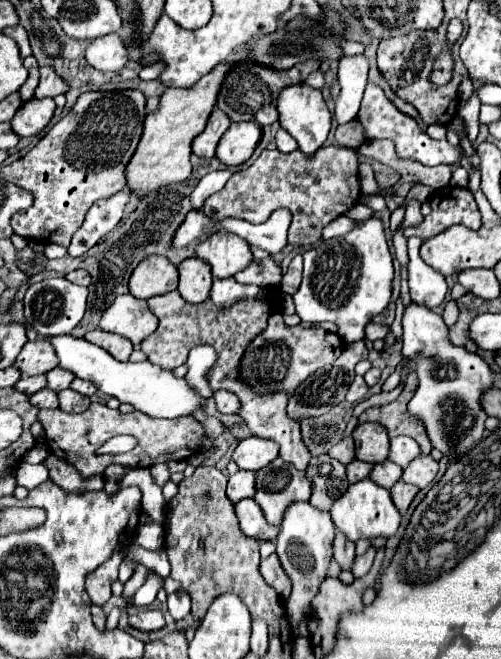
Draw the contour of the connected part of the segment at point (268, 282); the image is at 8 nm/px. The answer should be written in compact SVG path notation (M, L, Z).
M272 256L264 258L262 262L252 260L248 268L234 274L234 278L242 284L256 284L262 288L276 288L282 278L282 268L274 262Z

